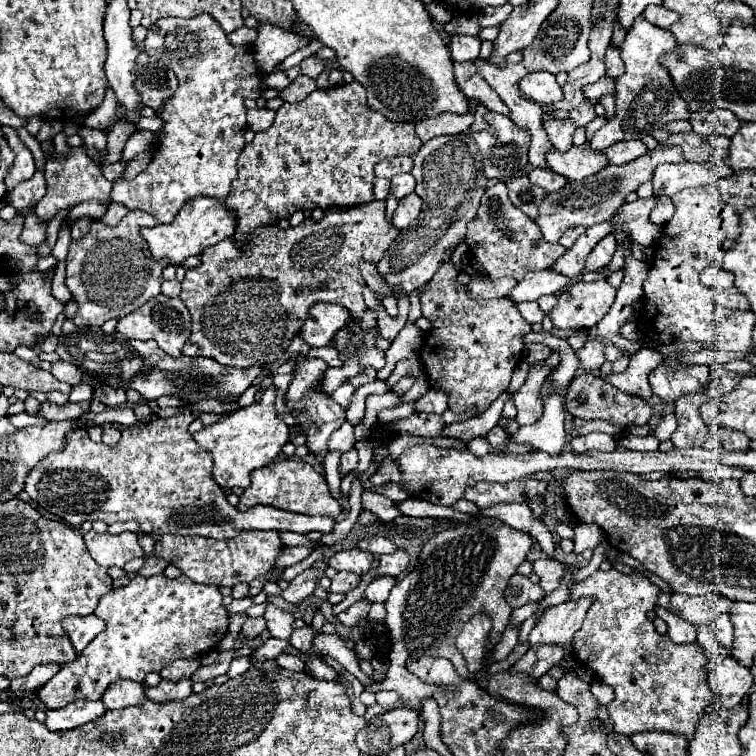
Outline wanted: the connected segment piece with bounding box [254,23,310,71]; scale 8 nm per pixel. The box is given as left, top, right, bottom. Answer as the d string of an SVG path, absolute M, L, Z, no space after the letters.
M258 23L258 39L254 43L254 59L262 71L272 71L276 63L284 61L288 55L306 47L310 41L286 29Z

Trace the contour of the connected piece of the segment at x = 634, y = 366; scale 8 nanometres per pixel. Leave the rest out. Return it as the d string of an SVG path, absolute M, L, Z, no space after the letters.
M642 347L640 351L636 351L630 359L630 365L624 373L620 375L610 375L610 377L602 377L604 381L608 381L610 385L614 385L616 389L630 393L630 395L640 395L642 399L650 399L652 397L652 389L648 383L648 375L652 369L656 369L662 363L662 353L650 347Z

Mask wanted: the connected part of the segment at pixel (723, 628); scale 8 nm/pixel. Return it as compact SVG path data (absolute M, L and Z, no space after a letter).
M720 613L712 623L710 623L710 629L714 631L716 639L720 643L724 643L726 647L732 647L732 621L728 617L728 613Z

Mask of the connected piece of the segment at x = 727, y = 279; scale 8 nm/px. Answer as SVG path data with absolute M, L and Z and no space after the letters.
M710 265L704 269L704 273L700 275L700 281L710 287L712 291L722 291L722 289L730 289L734 287L734 275L728 273L726 269L720 269L716 265Z

